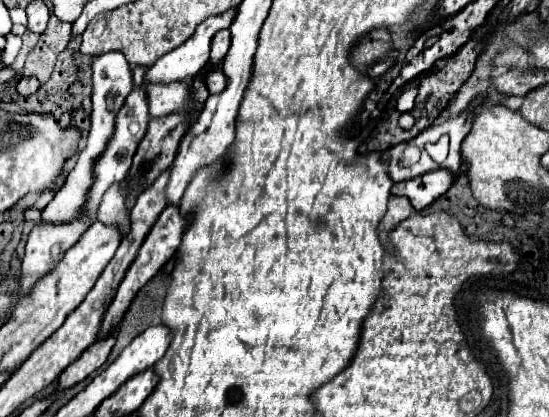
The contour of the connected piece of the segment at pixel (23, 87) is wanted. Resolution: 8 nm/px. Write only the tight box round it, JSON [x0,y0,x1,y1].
[17,76,39,96]

